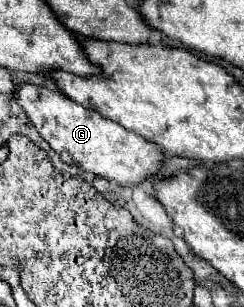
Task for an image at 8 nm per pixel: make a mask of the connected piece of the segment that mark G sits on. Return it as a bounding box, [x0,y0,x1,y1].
[16,84,166,186]

